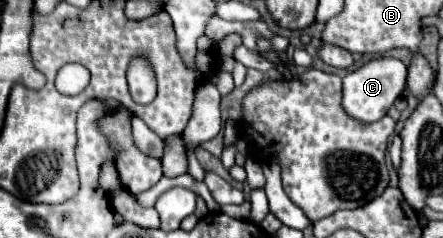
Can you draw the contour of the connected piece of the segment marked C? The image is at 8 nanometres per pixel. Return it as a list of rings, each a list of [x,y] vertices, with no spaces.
[[[394,57],[372,59],[366,65],[362,65],[360,69],[356,69],[344,77],[342,107],[354,119],[360,119],[366,123],[378,121],[388,113],[392,103],[400,97],[400,93],[404,91],[404,85],[406,85],[406,65],[400,59],[394,59]]]

